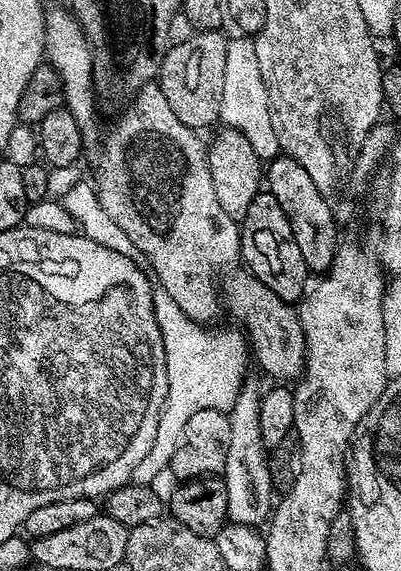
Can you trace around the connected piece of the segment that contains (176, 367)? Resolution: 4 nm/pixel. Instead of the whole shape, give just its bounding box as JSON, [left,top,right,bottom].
[132,287,250,485]

